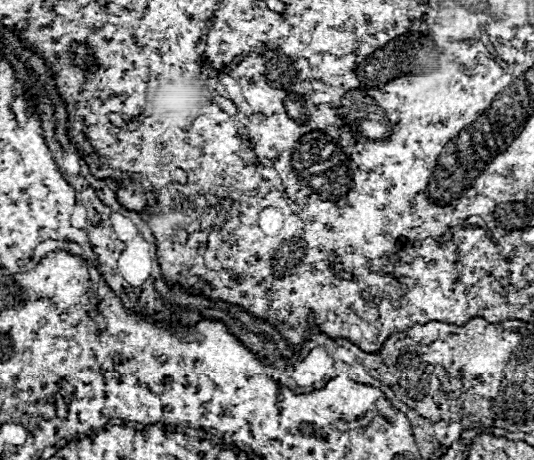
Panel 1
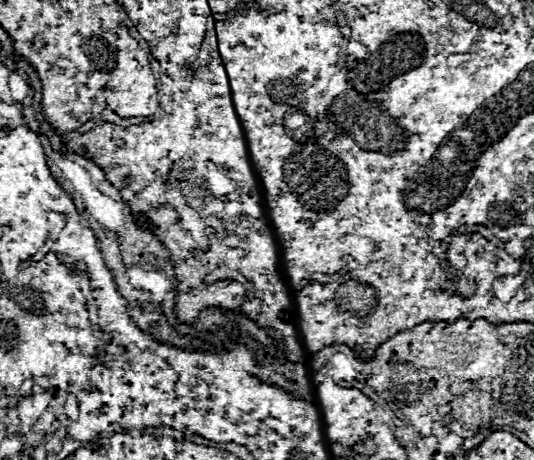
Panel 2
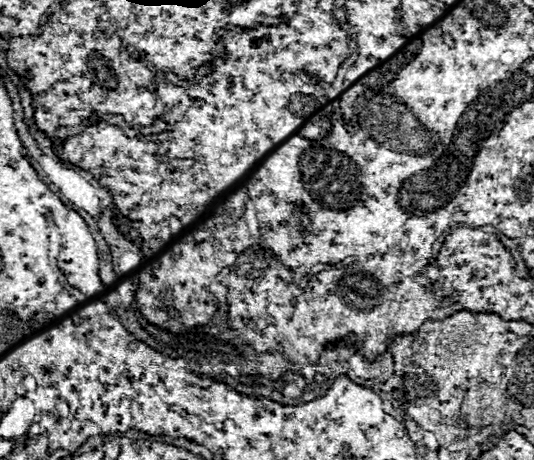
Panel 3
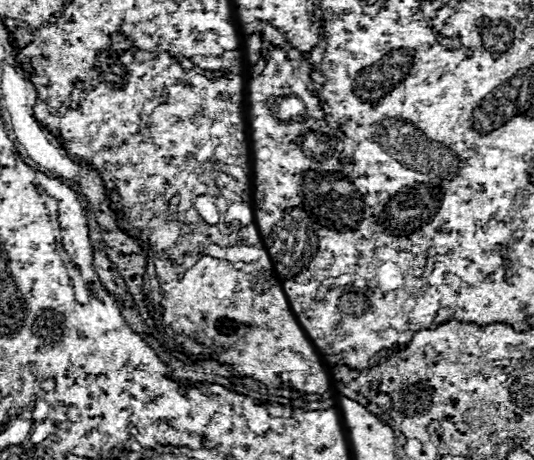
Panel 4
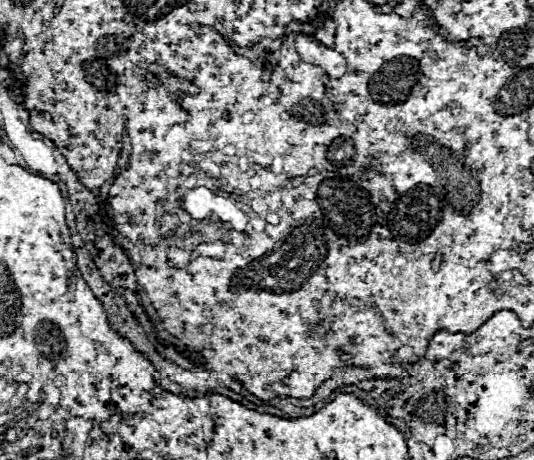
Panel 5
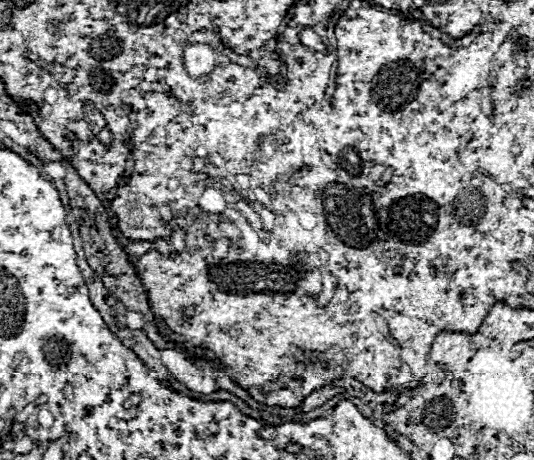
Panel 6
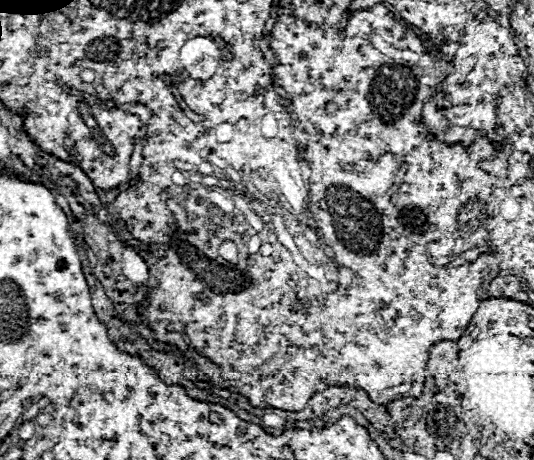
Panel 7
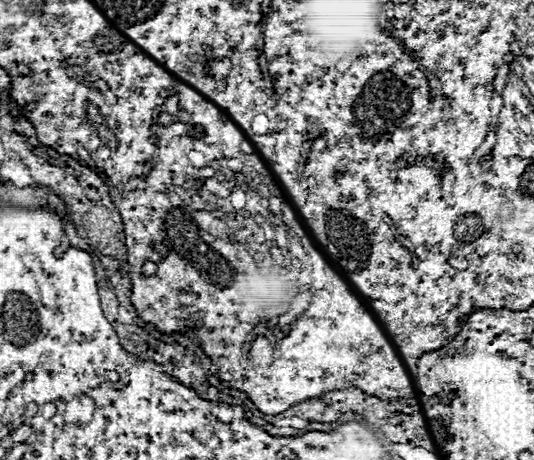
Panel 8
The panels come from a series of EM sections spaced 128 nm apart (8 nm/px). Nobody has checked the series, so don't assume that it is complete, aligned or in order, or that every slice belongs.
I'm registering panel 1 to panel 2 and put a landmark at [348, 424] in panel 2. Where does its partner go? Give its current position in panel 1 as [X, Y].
[364, 420]

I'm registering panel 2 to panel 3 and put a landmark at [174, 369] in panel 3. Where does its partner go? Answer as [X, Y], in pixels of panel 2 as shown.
[191, 373]

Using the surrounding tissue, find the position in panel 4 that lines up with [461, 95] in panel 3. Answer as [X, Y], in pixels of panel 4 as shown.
[459, 104]

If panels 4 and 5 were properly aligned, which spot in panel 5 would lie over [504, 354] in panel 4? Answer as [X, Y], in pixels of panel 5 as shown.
[513, 352]

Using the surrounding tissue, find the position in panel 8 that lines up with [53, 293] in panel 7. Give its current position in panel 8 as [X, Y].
[59, 288]

